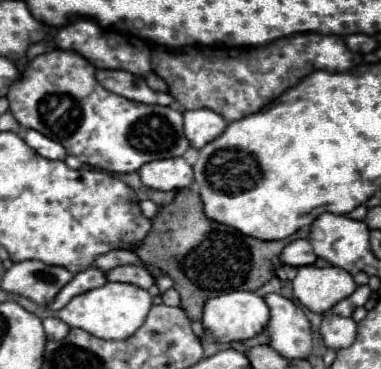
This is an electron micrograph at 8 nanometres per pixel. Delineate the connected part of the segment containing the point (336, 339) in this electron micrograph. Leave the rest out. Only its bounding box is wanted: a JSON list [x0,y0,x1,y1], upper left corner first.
[321,312,357,350]

